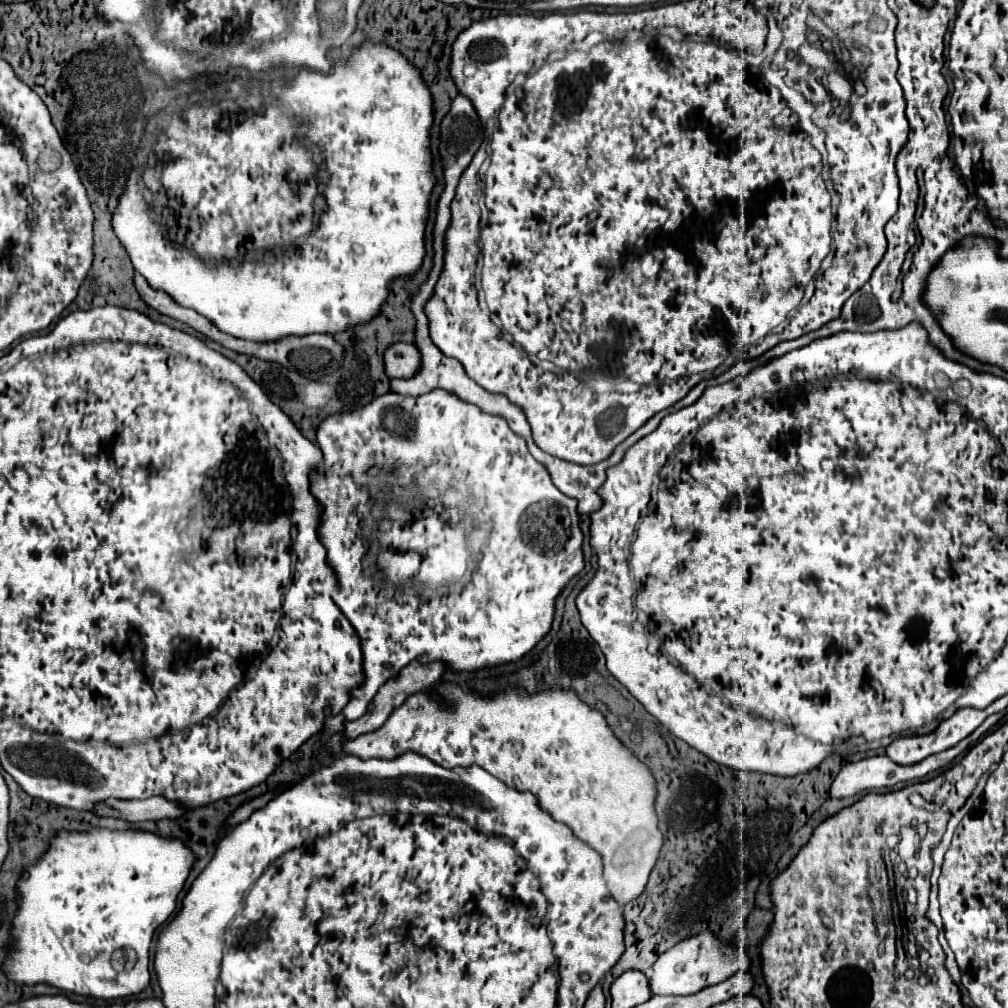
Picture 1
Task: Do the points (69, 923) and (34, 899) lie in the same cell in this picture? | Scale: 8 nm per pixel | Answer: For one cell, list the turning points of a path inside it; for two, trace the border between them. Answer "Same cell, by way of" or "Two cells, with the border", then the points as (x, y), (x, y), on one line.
Same cell, by way of (52, 907)

